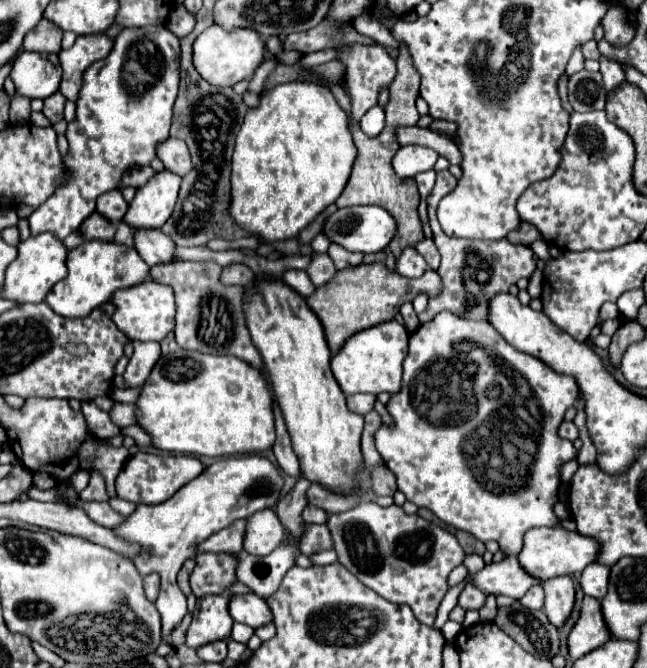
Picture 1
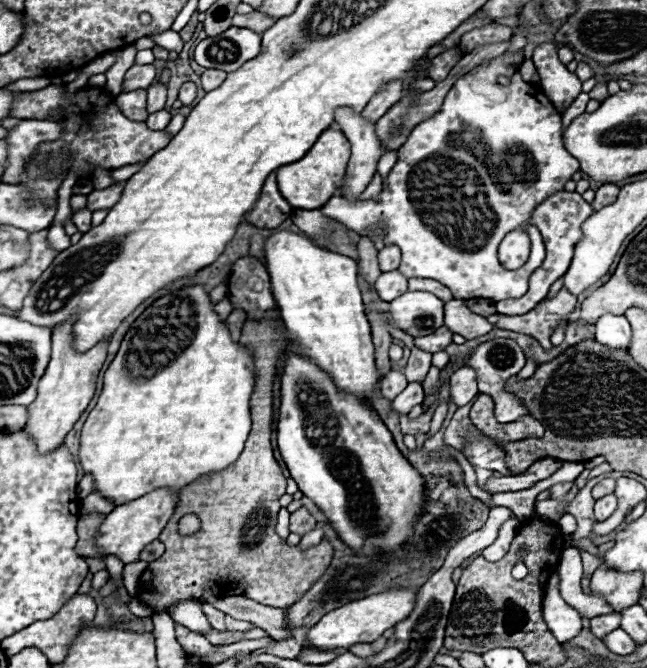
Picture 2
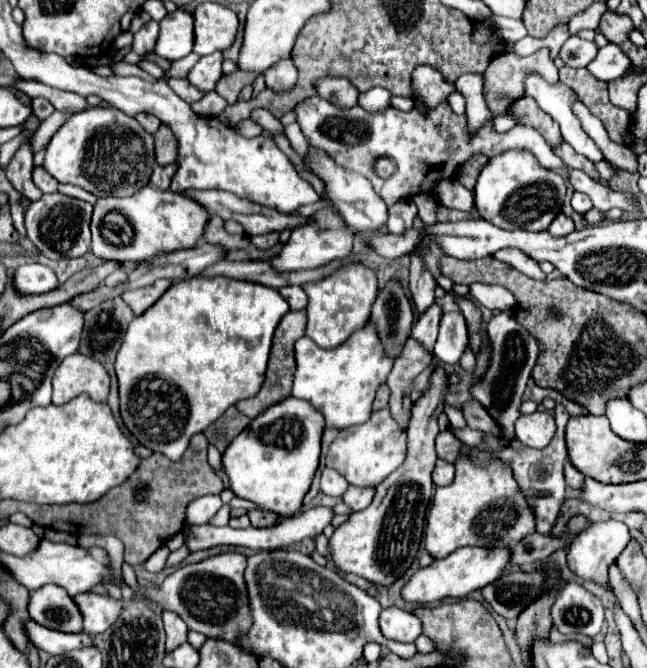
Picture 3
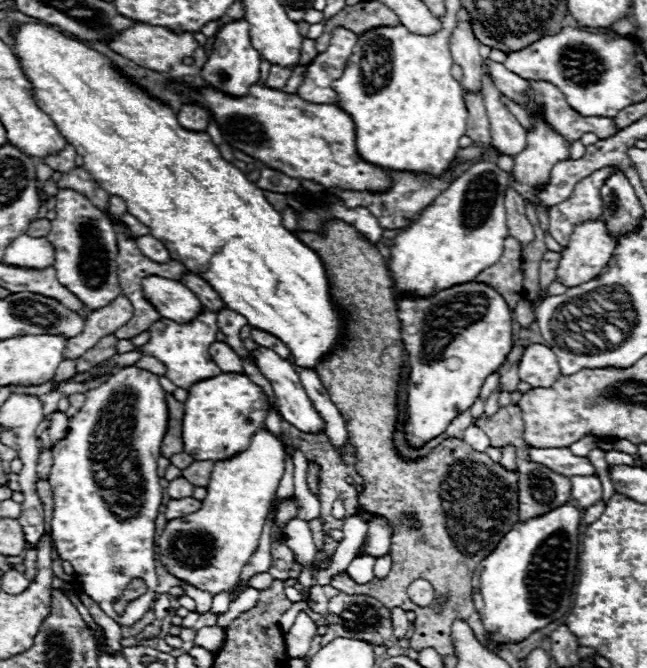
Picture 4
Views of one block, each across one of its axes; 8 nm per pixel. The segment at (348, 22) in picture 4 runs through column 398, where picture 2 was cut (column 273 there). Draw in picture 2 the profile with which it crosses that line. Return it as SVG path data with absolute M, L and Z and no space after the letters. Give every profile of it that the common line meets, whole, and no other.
M250 12L250 14L236 14L234 18L234 24L238 28L252 28L254 32L264 32L268 30L276 20L272 20L270 16L262 14L262 12Z

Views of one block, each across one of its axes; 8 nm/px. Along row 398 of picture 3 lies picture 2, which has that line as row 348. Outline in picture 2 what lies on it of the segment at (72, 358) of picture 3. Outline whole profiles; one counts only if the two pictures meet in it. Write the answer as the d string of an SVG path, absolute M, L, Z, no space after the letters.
M72 322L58 324L52 332L52 358L50 364L40 378L38 398L28 406L28 422L24 432L36 442L36 450L40 454L48 454L64 444L66 434L72 430L76 420L88 408L96 390L96 376L106 360L108 344L102 342L92 350L78 354L72 350Z

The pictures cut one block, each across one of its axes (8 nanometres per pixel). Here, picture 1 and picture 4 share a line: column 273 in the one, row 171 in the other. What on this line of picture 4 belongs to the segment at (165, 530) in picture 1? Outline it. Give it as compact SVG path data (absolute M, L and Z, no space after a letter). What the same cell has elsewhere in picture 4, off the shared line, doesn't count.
M494 162L470 164L412 226L392 242L390 268L396 292L416 290L420 296L434 294L454 284L474 280L484 268L496 264L508 238L504 196L510 174Z

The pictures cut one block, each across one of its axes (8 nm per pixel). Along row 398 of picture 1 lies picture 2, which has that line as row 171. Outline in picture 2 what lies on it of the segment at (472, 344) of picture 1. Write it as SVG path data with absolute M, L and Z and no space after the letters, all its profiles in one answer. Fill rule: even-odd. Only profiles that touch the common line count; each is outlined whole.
M524 50L520 52L506 52L498 58L492 58L488 62L484 62L482 66L478 66L476 70L468 72L466 76L462 76L454 86L452 90L446 94L442 106L438 112L434 112L428 120L420 122L414 126L414 130L410 132L408 140L402 144L402 148L398 148L398 162L396 166L390 170L390 174L386 176L384 184L382 184L382 192L378 196L378 200L360 200L360 202L346 202L344 198L340 196L332 196L328 200L328 204L324 204L320 210L324 216L330 216L338 222L342 222L348 230L354 230L362 236L370 234L370 228L378 226L378 224L384 224L384 244L396 244L400 250L402 250L402 264L400 264L400 272L408 278L432 278L432 280L438 280L442 282L444 286L448 286L454 294L454 298L458 300L470 300L470 298L486 298L486 300L492 300L492 302L500 302L500 300L508 300L508 298L522 298L526 292L528 292L528 278L530 274L542 264L544 260L544 242L542 242L542 236L538 232L536 226L528 226L528 234L530 234L530 240L532 240L532 250L530 250L530 258L528 262L518 268L518 270L506 270L500 266L498 258L496 258L496 252L498 252L498 244L502 242L502 238L510 232L510 230L516 230L520 228L522 224L528 222L528 218L532 216L532 210L548 196L564 190L564 184L572 178L574 172L578 172L578 160L564 148L562 144L562 118L560 114L554 110L552 102L544 96L544 92L540 90L538 84L528 84L520 78L520 66L522 66L522 60L524 60ZM498 76L508 76L512 80L510 86L502 86L496 82Z

